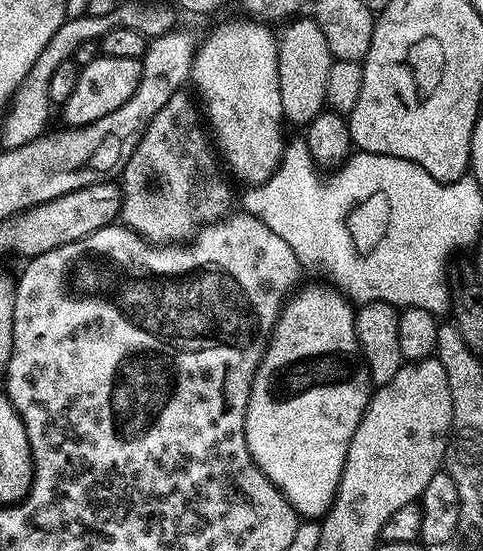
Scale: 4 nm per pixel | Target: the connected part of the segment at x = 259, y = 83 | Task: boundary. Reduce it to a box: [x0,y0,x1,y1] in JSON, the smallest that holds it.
[191,21,287,187]

